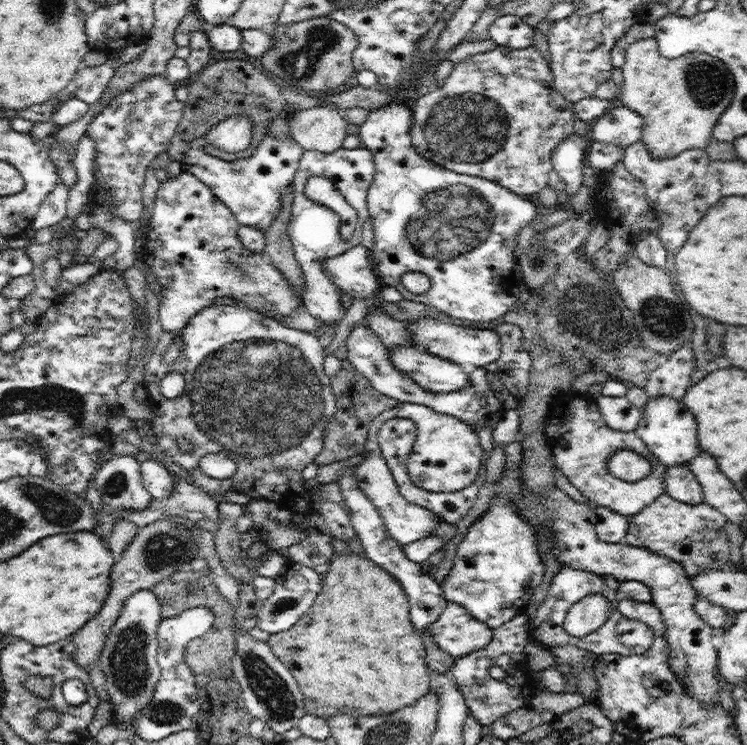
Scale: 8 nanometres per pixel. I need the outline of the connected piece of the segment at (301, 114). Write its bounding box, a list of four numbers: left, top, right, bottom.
[290,107,348,154]

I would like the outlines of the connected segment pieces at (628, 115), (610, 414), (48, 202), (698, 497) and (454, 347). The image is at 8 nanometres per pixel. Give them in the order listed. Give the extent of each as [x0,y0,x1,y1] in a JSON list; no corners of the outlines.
[[589,104,644,148],[593,396,642,431],[31,179,69,230],[665,464,703,504],[409,318,501,367]]

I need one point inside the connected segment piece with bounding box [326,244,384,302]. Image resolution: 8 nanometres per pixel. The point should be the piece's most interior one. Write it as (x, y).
(352, 273)

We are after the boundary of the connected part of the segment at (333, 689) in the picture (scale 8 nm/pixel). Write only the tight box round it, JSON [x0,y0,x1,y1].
[267,552,430,719]

